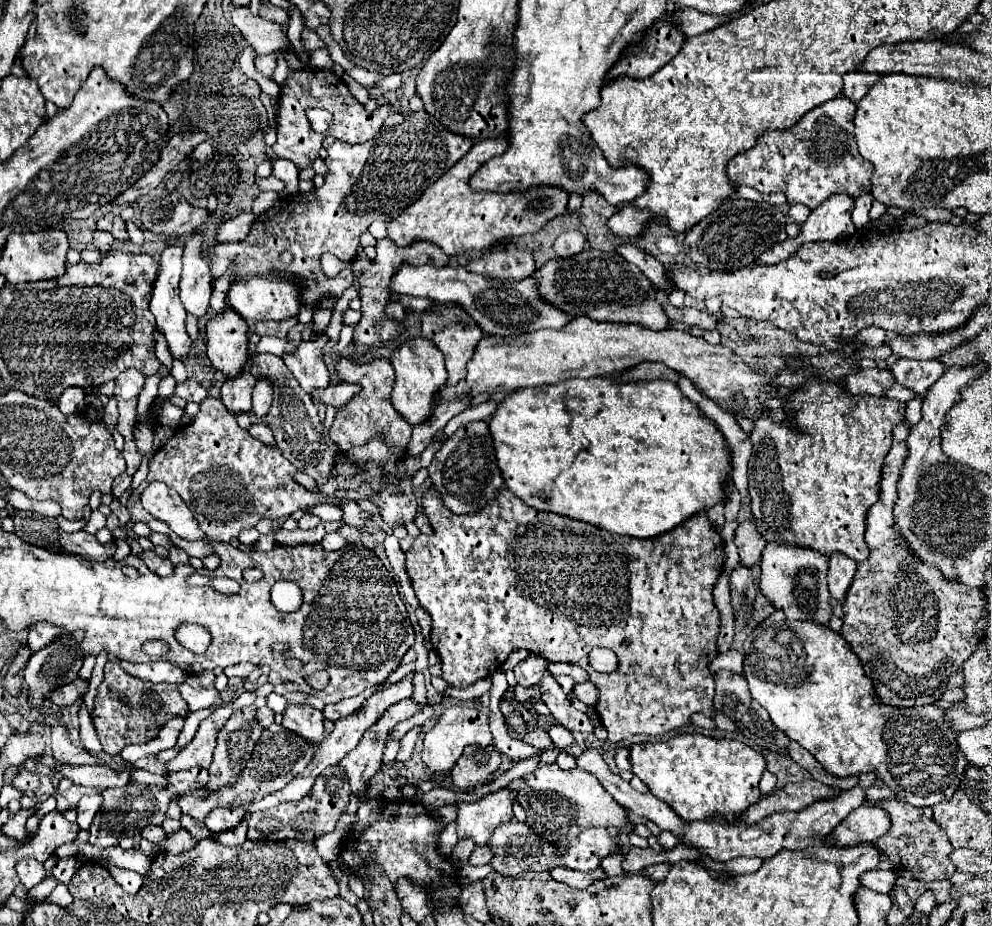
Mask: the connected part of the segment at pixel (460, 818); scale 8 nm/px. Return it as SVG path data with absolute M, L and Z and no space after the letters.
M498 790L478 802L460 802L456 816L458 840L472 840L476 846L484 846L490 834L502 822L512 818L512 804L516 802L514 790Z

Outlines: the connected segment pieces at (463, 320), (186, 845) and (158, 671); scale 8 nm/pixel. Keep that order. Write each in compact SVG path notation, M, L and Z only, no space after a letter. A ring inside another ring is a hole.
M436 304L434 312L426 312L422 318L422 336L428 338L442 354L446 360L446 370L448 370L448 386L454 386L460 382L460 378L466 376L466 362L472 358L474 348L478 346L478 342L482 340L482 330L478 330L476 322L472 322L472 318L454 304Z
M182 828L182 830L178 830L178 832L174 832L174 834L168 836L166 852L170 852L170 854L180 854L180 852L186 852L186 850L194 848L196 842L198 842L198 840L192 838L192 836Z
M120 660L118 664L128 674L134 674L134 676L138 676L142 680L150 680L150 682L182 684L184 678L186 678L186 674L178 666L174 666L174 664L166 662L166 660L156 660L156 662L148 662L148 664L130 664L126 660Z

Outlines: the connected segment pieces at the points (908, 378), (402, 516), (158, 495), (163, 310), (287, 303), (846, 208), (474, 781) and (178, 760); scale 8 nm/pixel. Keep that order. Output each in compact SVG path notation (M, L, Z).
M900 358L892 370L898 384L910 388L920 398L926 396L930 386L944 374L942 362L938 360L906 360Z
M412 480L400 484L388 484L386 490L376 494L372 502L380 508L380 516L388 524L414 522L418 514L418 502L412 494Z
M152 482L142 492L142 506L158 520L166 522L176 534L182 538L202 538L198 530L198 522L190 514L188 506L182 502L176 490L166 486L164 482Z
M170 238L168 242L170 242L168 248L160 256L160 272L158 272L158 278L154 282L150 312L156 316L156 330L166 338L166 344L168 344L168 350L170 350L172 358L184 362L186 356L190 354L192 340L186 334L186 328L184 328L186 310L184 310L184 306L178 298L178 280L180 280L180 270L182 270L182 244L178 244L174 238Z
M282 278L246 280L228 290L228 306L244 320L286 320L298 314L298 290Z
M832 194L826 198L808 220L802 224L802 244L814 242L814 240L842 240L856 232L852 224L852 210L854 210L854 198L848 194Z
M470 744L466 746L464 754L458 758L454 770L452 770L452 782L460 790L472 790L478 786L484 786L488 778L500 768L502 756L494 746L478 746Z
M246 692L234 704L214 710L208 718L200 723L192 742L176 758L166 764L168 773L196 766L208 769L212 762L214 746L216 746L216 734L222 730L222 726L230 718L232 710L242 708L242 706L246 706L250 702L256 702L256 694Z

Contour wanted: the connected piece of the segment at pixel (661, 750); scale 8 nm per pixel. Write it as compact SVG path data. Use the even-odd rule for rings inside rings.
M680 734L670 738L666 744L634 744L630 748L630 762L632 772L650 788L650 792L664 800L684 822L694 820L706 820L720 814L720 818L728 822L736 822L748 806L760 802L760 790L758 782L762 778L762 772L766 770L766 760L760 752L752 750L750 746L738 742L738 740L714 740L702 734Z

